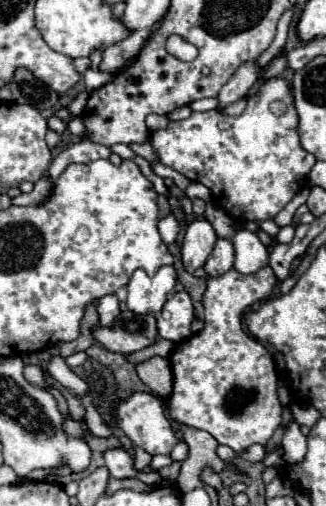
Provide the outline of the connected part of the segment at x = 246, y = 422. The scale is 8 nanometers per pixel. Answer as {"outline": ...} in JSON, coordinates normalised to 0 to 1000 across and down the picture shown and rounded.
{"outline":[[[828,526],[767,545],[699,534],[681,545],[644,545],[632,557],[638,569],[620,593],[626,648],[613,660],[546,676],[515,708],[534,739],[515,791],[521,826],[546,838],[632,850],[669,877],[712,885],[724,897],[773,877],[816,885],[840,850],[865,838],[871,806],[853,787],[853,739],[834,700],[748,656],[742,628],[779,597],[804,597],[840,581],[840,538]]]}

